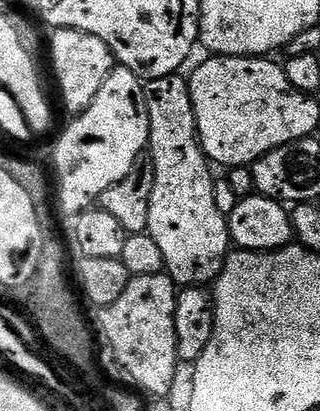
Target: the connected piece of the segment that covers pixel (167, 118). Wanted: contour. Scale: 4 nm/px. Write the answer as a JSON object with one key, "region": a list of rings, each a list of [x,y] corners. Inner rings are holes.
{"region":[[[181,74],[169,75],[149,80],[145,88],[150,122],[148,154],[154,162],[152,205],[148,205],[146,231],[164,253],[165,274],[169,275],[179,288],[213,284],[222,274],[222,264],[232,247],[230,224],[227,216],[222,215],[220,209],[216,209],[214,196],[216,179],[215,176],[210,176],[211,164],[206,154],[202,152],[202,144],[198,142],[198,126],[194,116],[189,82]]]}

